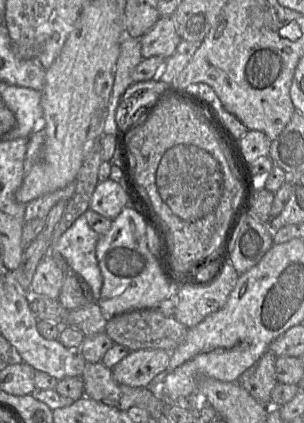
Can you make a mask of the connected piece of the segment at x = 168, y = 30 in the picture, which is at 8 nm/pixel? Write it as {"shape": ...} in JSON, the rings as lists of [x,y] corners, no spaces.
{"shape":[[[172,16],[160,17],[146,34],[139,38],[143,59],[153,56],[169,58],[182,40]]]}

